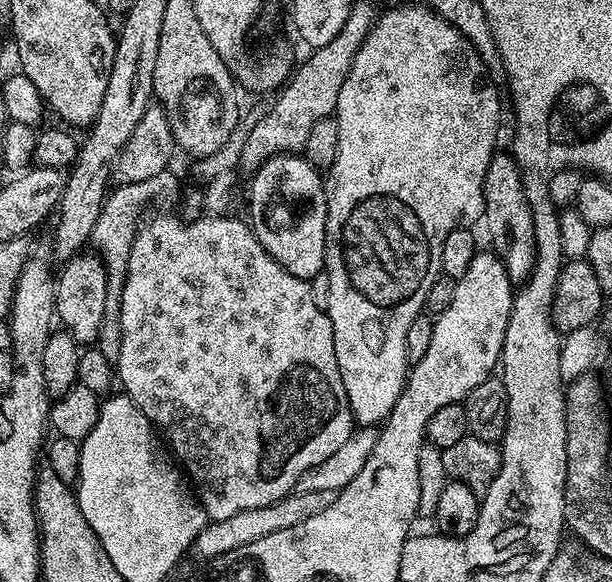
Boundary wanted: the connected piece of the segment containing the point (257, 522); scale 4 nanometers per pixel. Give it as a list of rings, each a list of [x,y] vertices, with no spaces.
[[[303,491],[293,492],[282,501],[271,503],[267,507],[255,507],[251,511],[239,511],[239,515],[231,515],[231,519],[209,521],[203,531],[193,540],[192,552],[204,559],[221,557],[227,551],[235,551],[235,547],[247,547],[247,543],[255,543],[255,539],[263,539],[267,535],[275,535],[275,531],[287,531],[307,519],[311,515],[319,515],[319,511],[327,511],[331,503],[335,503],[338,493],[335,491]]]

